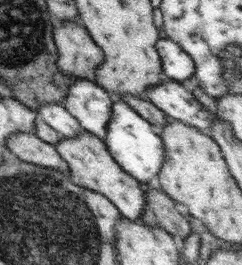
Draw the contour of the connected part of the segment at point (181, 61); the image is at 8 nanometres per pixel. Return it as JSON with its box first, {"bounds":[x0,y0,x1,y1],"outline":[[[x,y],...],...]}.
{"bounds":[156,39,196,83],"outline":[[[159,39],[156,49],[162,60],[162,71],[169,79],[181,83],[194,75],[196,68],[193,59],[176,42]]]}

